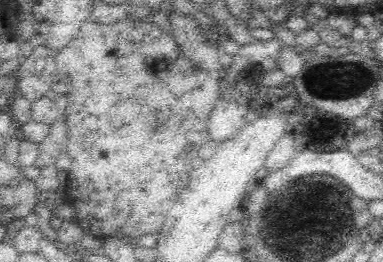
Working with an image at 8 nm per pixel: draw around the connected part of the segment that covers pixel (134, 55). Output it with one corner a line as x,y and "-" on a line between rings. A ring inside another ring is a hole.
126,18
109,25
88,20
65,47
55,51
56,71
69,76
68,89
65,95
67,107
64,108
63,115
68,127
68,143
64,151
71,164
68,171
63,175
64,187
60,196
70,206
74,207
75,214
71,219
72,222
75,222
86,235
92,235
102,241
107,236
116,236
116,238
126,240
127,237
140,238
140,236
154,235
154,232
160,232
165,224
164,220
166,220
166,214
168,214
170,206
174,204
178,192
184,186
182,178
184,178
184,174
190,172
190,168
186,164
192,158
196,158
196,152
202,152
200,148
208,140
207,123
209,122
209,114
222,93
219,88
219,75
213,75
206,70
196,68
196,65
180,51
174,37
148,18
141,21
132,21
132,19

